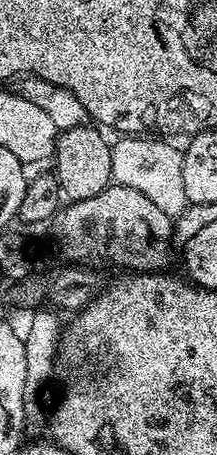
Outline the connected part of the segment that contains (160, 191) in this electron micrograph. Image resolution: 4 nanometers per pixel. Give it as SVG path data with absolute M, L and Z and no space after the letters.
M123 135L111 145L111 174L120 186L138 190L157 208L171 218L180 217L187 209L188 197L183 183L183 151L168 143L171 141L152 136Z

